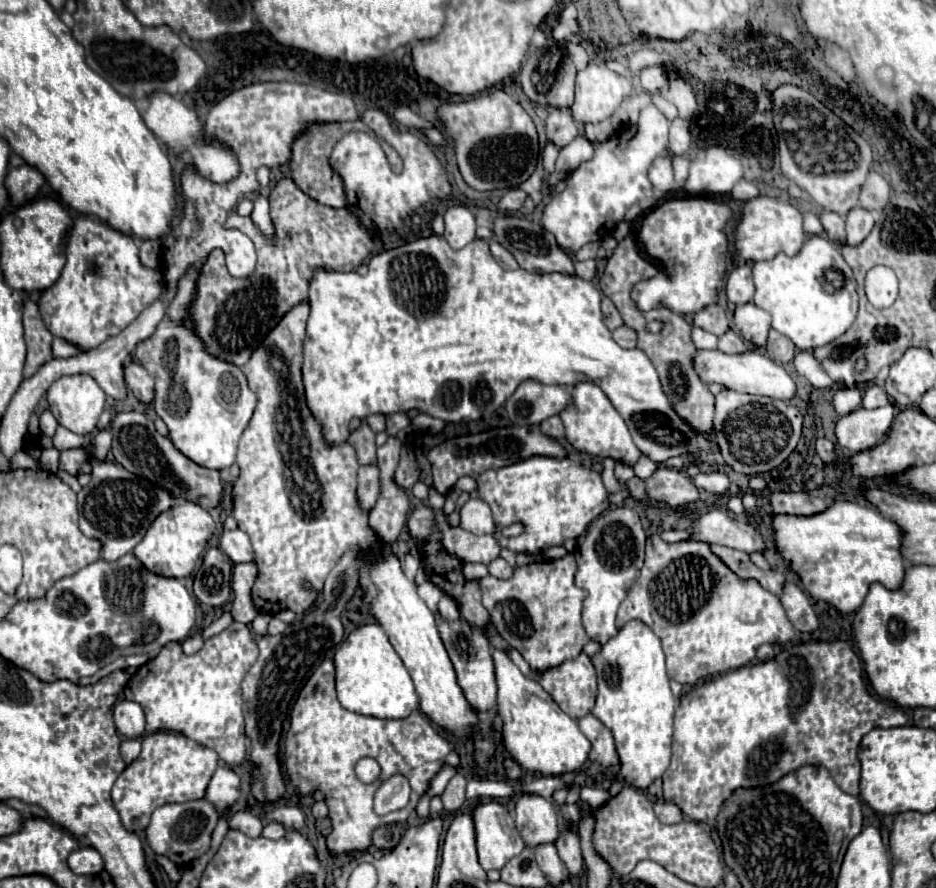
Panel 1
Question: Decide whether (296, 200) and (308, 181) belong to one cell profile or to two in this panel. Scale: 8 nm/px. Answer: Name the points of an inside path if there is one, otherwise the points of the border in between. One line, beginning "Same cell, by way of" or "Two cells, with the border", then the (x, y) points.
Two cells, with the border (286, 175), (291, 177), (291, 180), (297, 185), (299, 190), (302, 190), (307, 196), (319, 202), (319, 204), (324, 204), (331, 208), (339, 208)

